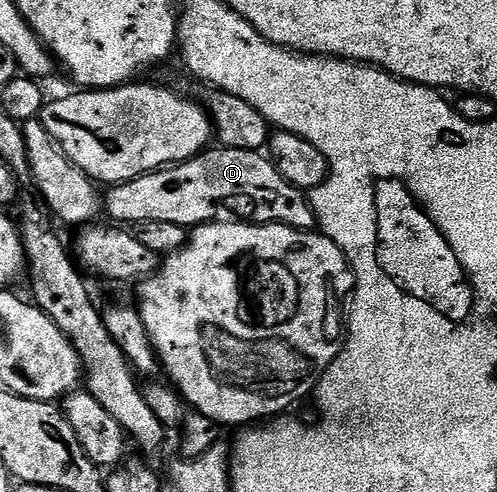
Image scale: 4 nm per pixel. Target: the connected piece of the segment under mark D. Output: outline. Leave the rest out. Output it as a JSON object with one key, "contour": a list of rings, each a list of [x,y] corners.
{"contour":[[[213,146],[200,156],[184,164],[174,164],[162,168],[160,172],[149,172],[127,183],[110,187],[105,194],[103,206],[106,212],[119,224],[139,224],[154,220],[155,222],[173,222],[184,226],[209,224],[208,215],[212,212],[218,214],[232,214],[236,218],[247,217],[249,223],[286,224],[289,228],[313,230],[318,227],[317,215],[313,212],[310,197],[296,186],[278,170],[276,163],[268,155],[251,150],[235,150]]]}

